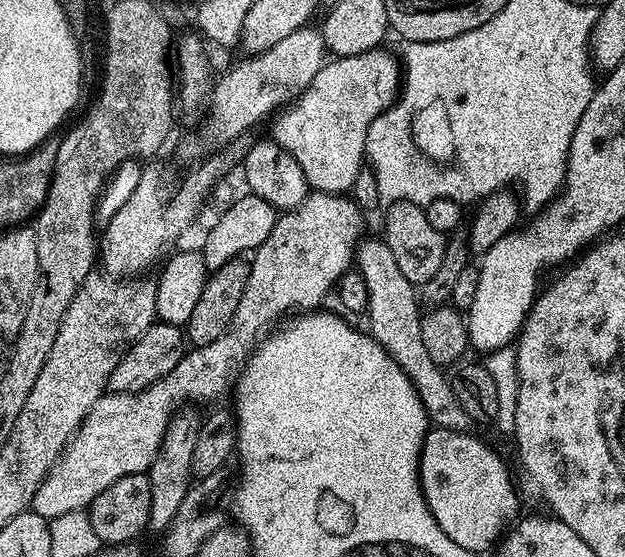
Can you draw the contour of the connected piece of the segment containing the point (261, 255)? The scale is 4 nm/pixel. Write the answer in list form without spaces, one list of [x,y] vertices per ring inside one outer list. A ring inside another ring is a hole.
[[[314,191],[306,196],[306,200],[291,211],[279,214],[275,227],[268,239],[259,245],[249,260],[250,272],[248,285],[244,285],[244,294],[240,297],[240,305],[232,316],[232,321],[224,333],[224,337],[216,337],[212,345],[203,347],[191,346],[182,356],[180,365],[168,373],[160,381],[148,385],[148,389],[137,391],[131,395],[116,395],[107,393],[92,405],[88,417],[80,425],[80,429],[62,453],[62,458],[55,463],[54,468],[46,474],[40,489],[32,504],[32,510],[40,517],[52,520],[63,513],[72,513],[89,508],[90,502],[112,481],[120,481],[120,477],[140,475],[149,472],[152,461],[162,444],[162,434],[168,429],[170,420],[179,410],[187,406],[191,399],[194,403],[210,403],[222,394],[231,390],[232,384],[238,378],[238,372],[246,365],[246,360],[254,353],[260,340],[281,320],[289,316],[293,307],[298,309],[318,309],[323,306],[322,298],[335,290],[336,284],[345,271],[351,270],[356,259],[360,240],[363,238],[362,218],[364,212],[354,200],[345,194],[330,195],[328,192]]]

